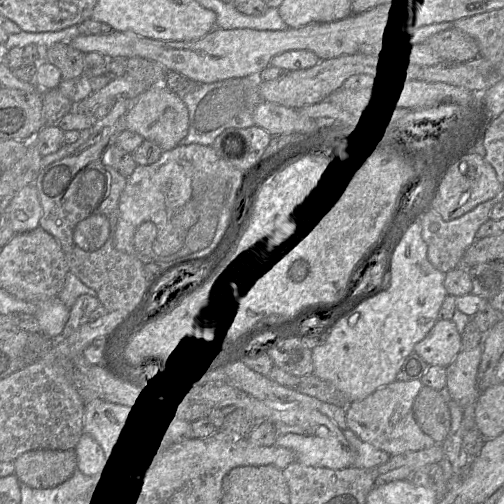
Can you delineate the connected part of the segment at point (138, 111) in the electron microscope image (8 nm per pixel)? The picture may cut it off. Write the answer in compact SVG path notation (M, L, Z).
M163 85L154 86L132 99L131 106L125 114L126 130L141 135L144 141L156 143L163 152L180 145L189 129L189 112L180 96Z

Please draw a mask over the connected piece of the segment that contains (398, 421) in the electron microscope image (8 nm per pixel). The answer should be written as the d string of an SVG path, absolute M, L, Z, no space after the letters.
M420 380L394 381L380 387L363 400L350 403L345 409L347 428L359 439L389 456L431 448L435 441L424 434L413 416L413 402L423 387Z

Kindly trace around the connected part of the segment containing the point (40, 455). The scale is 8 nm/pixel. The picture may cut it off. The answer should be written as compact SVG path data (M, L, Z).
M31 450L17 457L14 463L19 482L36 489L56 487L77 472L74 451Z

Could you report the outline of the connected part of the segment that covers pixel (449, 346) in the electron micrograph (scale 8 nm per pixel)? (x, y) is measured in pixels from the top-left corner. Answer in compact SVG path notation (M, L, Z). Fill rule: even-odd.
M437 320L427 336L414 346L413 352L429 366L446 368L461 350L461 334L451 320Z

